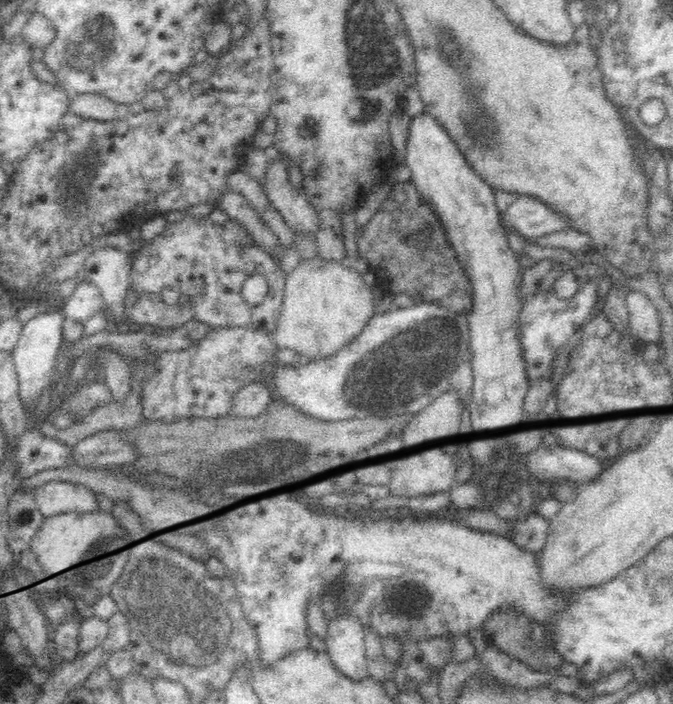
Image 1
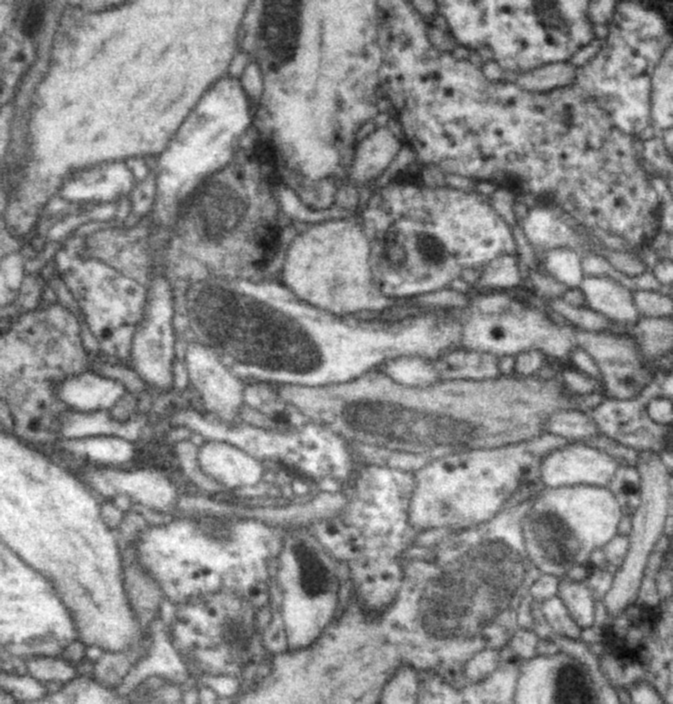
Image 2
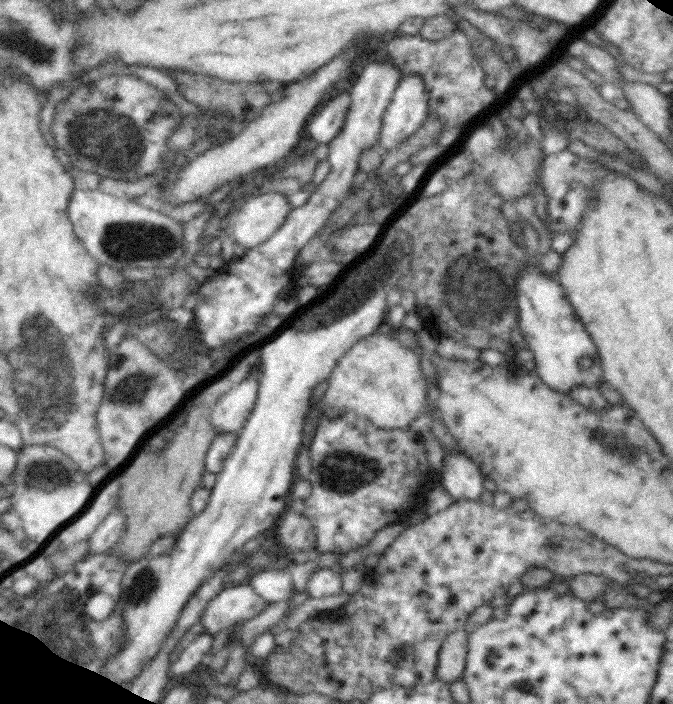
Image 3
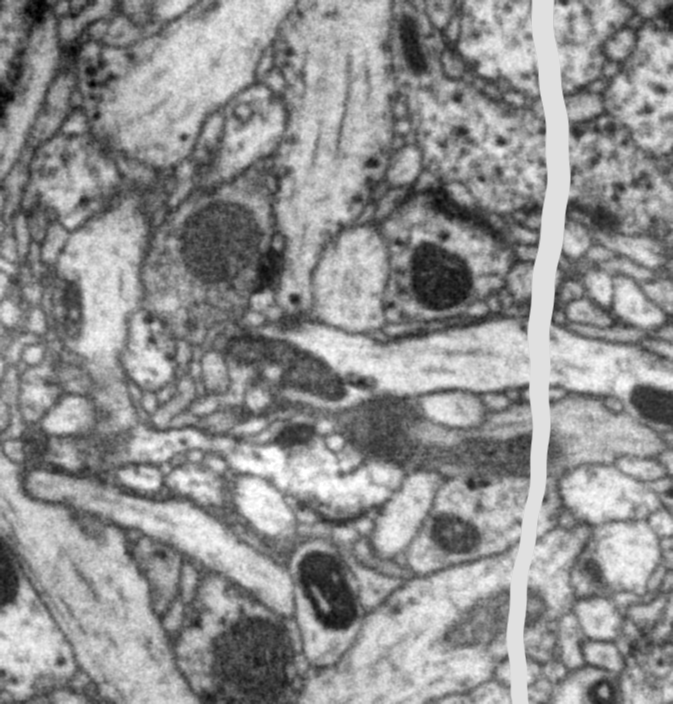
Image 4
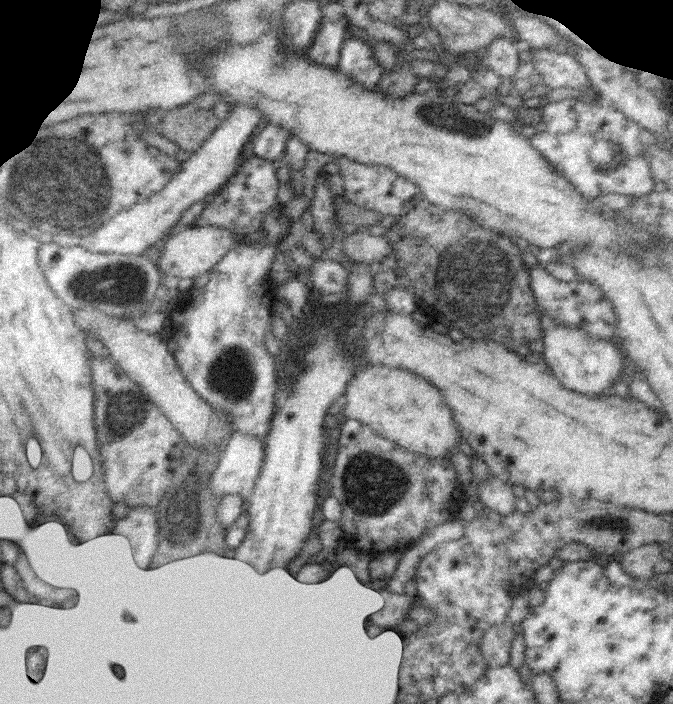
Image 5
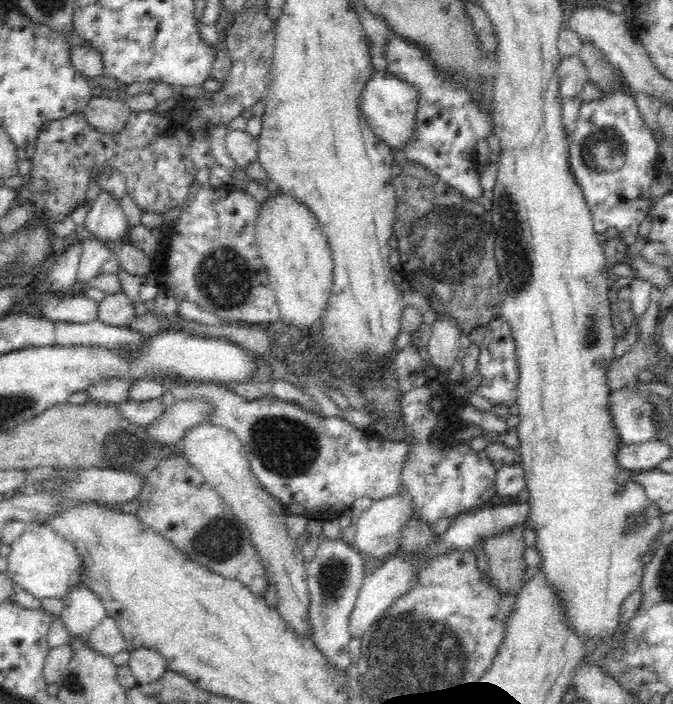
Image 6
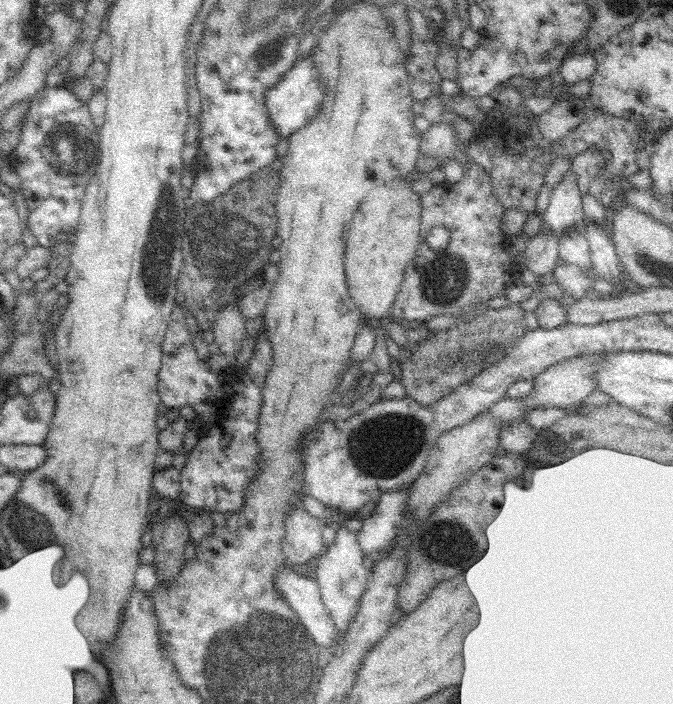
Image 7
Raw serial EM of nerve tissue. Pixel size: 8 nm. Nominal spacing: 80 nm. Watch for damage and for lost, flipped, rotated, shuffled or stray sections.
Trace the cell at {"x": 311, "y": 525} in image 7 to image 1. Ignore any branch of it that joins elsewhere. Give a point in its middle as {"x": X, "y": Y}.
{"x": 429, "y": 471}

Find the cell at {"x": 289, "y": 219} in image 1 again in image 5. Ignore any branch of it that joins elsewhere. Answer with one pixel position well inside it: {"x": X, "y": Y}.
{"x": 499, "y": 497}

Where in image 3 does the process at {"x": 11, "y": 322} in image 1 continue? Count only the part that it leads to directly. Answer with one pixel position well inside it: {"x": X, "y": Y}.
{"x": 198, "y": 650}

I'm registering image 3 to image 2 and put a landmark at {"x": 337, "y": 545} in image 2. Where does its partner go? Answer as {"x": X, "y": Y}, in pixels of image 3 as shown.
{"x": 144, "y": 275}

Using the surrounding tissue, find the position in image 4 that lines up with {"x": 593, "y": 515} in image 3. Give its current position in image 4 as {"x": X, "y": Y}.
{"x": 374, "y": 42}

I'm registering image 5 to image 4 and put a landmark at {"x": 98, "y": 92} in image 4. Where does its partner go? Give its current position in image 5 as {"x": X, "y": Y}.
{"x": 656, "y": 204}

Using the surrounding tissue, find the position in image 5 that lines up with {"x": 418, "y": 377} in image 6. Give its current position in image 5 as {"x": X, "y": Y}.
{"x": 338, "y": 266}

